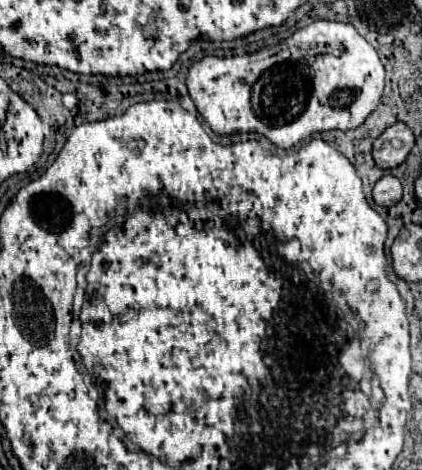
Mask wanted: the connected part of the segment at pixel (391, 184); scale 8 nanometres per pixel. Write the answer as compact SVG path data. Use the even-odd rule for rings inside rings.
M383 175L373 187L373 199L381 207L393 207L401 199L401 183L393 175Z

